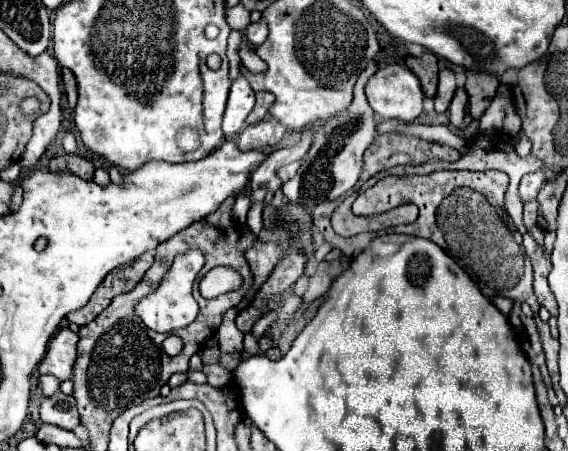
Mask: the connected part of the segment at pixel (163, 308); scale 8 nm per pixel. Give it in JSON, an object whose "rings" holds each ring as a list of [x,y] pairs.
{"rings":[[[199,250],[179,254],[173,260],[167,274],[163,276],[163,280],[159,282],[159,286],[149,296],[143,296],[141,300],[137,300],[133,312],[143,320],[143,324],[147,328],[151,328],[155,332],[173,332],[173,330],[189,326],[197,318],[199,306],[197,306],[197,300],[191,294],[191,288],[193,288],[193,282],[197,278],[199,270],[203,268],[203,264],[205,264],[205,256]]]}

